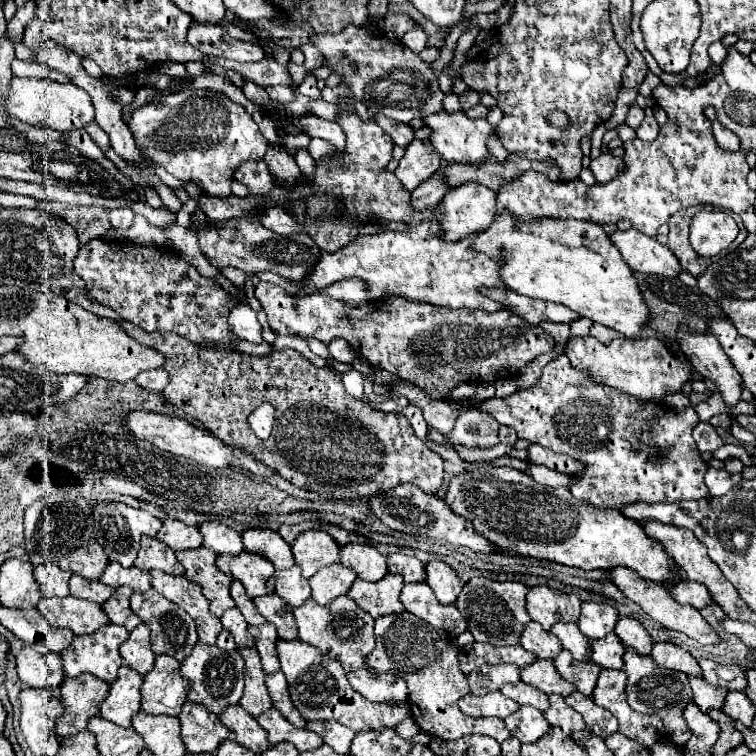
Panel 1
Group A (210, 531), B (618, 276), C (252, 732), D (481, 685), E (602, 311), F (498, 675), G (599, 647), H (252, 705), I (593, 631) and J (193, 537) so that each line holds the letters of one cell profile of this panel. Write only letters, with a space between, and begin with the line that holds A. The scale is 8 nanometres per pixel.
A
B E
C
D F
G
H
I
J

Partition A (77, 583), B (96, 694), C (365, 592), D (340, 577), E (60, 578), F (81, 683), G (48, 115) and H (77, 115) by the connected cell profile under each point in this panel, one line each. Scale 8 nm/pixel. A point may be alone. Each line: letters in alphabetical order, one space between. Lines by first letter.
A
B F
C
D
E
G H

